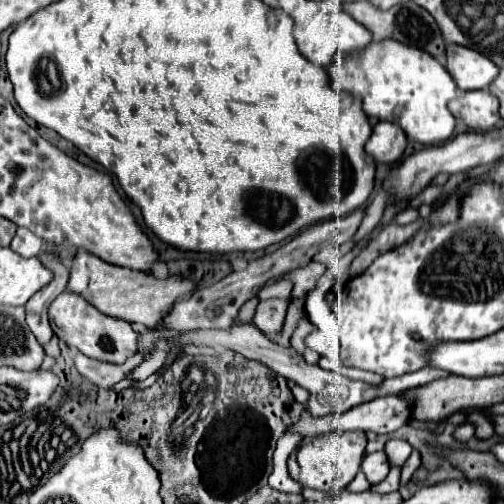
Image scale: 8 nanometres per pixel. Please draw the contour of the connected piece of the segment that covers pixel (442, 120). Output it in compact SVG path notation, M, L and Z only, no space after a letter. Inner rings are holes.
M381 40L381 42L371 42L361 54L349 56L345 60L337 58L329 66L329 76L331 76L331 86L341 92L351 92L353 96L359 96L363 100L363 112L367 116L373 116L377 120L389 120L393 124L399 124L403 132L407 134L409 140L419 142L419 144L443 144L451 138L455 130L455 116L449 112L447 104L459 96L459 88L447 68L433 58L431 54L405 46L397 40Z

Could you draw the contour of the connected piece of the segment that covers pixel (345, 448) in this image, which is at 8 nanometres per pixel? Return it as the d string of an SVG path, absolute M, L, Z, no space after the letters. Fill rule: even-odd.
M351 430L351 432L329 432L317 438L303 440L299 448L295 448L289 456L289 474L293 480L297 480L303 488L315 488L321 492L339 492L345 490L347 484L355 478L359 472L363 452L365 452L365 432Z

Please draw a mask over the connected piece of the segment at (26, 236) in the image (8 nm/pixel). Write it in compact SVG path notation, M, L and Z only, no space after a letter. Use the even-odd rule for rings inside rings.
M17 228L13 240L11 240L11 250L29 258L29 256L37 256L43 248L43 242L33 234L29 232L27 228Z

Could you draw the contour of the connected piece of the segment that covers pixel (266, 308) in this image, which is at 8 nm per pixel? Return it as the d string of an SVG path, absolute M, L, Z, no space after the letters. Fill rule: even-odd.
M269 298L259 302L257 312L253 316L253 324L269 336L275 334L283 326L287 306L289 306L289 300L281 300L281 298Z

